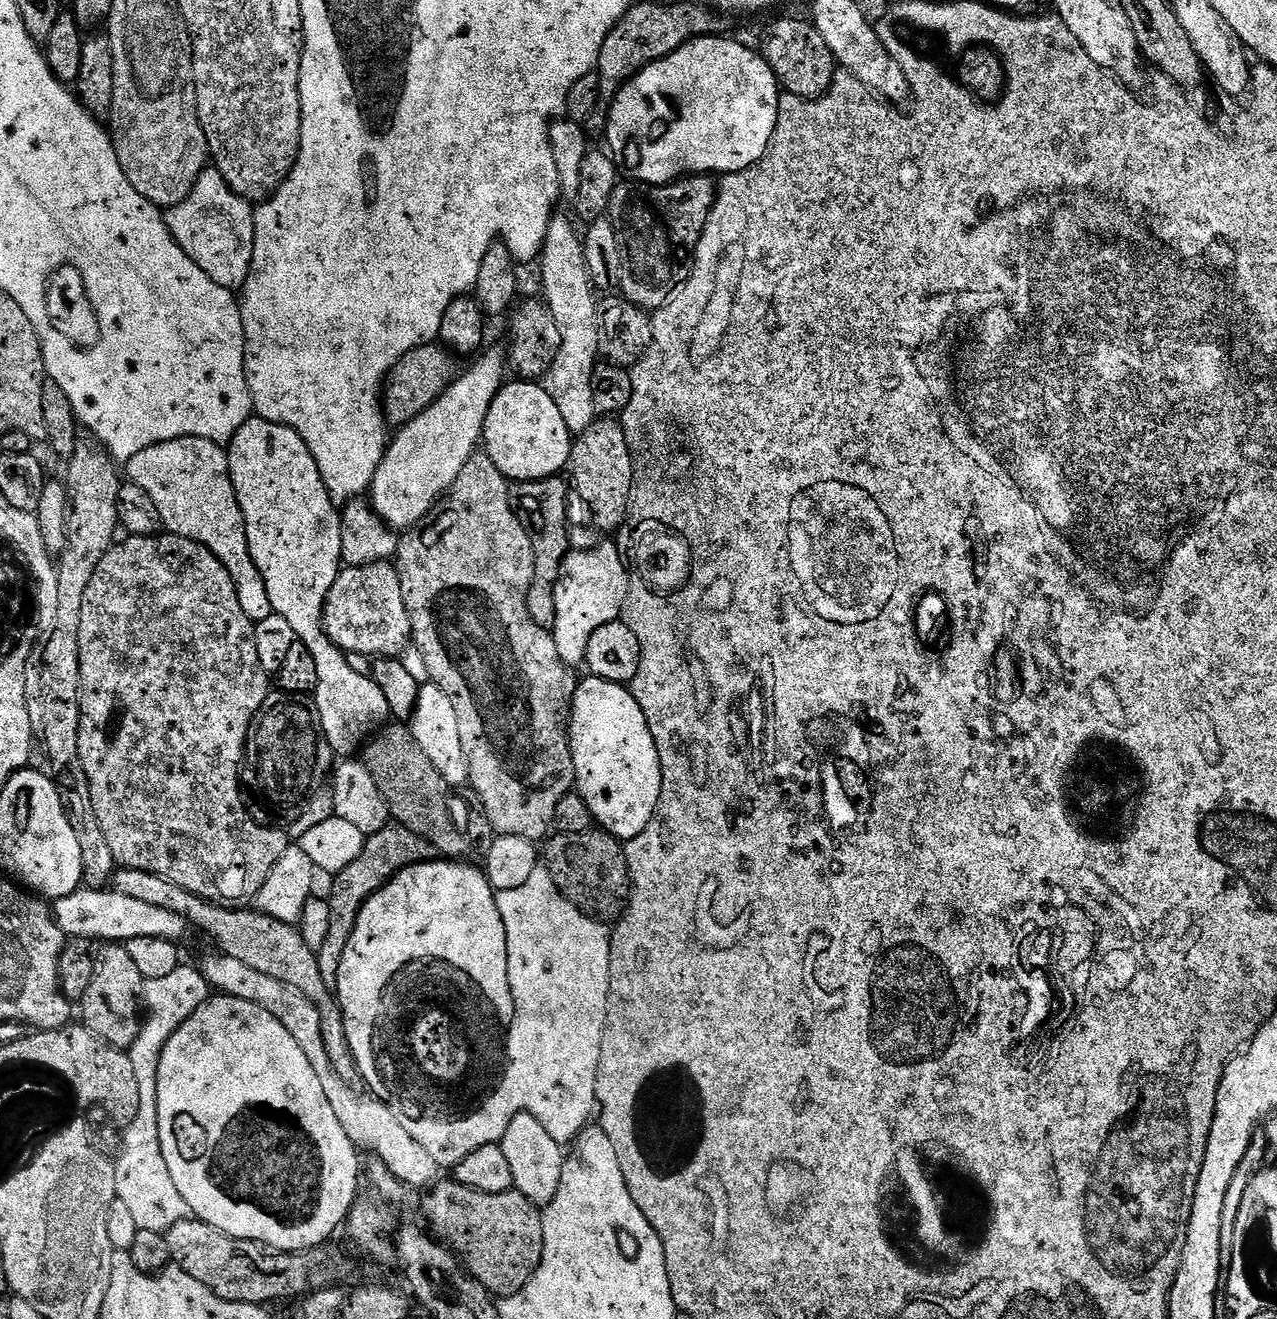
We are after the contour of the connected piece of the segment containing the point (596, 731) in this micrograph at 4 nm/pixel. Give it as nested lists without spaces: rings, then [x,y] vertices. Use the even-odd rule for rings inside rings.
[[[591,674],[585,675],[585,677],[585,680],[581,679],[577,683],[576,692],[572,695],[572,714],[568,722],[568,741],[572,744],[572,761],[576,771],[574,788],[578,795],[584,799],[586,806],[590,808],[593,821],[603,831],[615,836],[617,840],[627,842],[633,840],[638,834],[642,834],[642,830],[646,830],[648,823],[656,819],[656,808],[660,804],[660,787],[662,786],[662,770],[660,769],[658,750],[656,749],[654,738],[650,734],[650,726],[646,722],[646,714],[642,710],[642,706],[638,706],[638,702],[632,696],[631,691],[623,684],[615,684]]]

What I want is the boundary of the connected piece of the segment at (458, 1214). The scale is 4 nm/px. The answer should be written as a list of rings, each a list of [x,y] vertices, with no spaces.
[[[455,1179],[446,1180],[437,1183],[425,1195],[429,1195],[424,1200],[425,1214],[432,1219],[433,1226],[445,1236],[443,1239],[448,1248],[459,1257],[464,1271],[476,1279],[493,1297],[513,1296],[515,1292],[526,1286],[526,1282],[536,1273],[540,1265],[544,1245],[542,1234],[544,1217],[541,1209],[515,1190],[502,1194],[486,1194],[457,1184]]]

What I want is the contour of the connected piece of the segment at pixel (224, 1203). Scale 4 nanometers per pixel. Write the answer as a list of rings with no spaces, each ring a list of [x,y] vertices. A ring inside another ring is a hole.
[[[223,994],[213,995],[205,1004],[198,1006],[198,1010],[194,1010],[194,1014],[190,1014],[190,1018],[186,1022],[182,1022],[182,1026],[169,1038],[169,1041],[165,1044],[165,1048],[162,1050],[160,1065],[157,1068],[156,1124],[158,1126],[160,1150],[162,1157],[166,1160],[166,1168],[170,1172],[170,1177],[174,1180],[174,1186],[177,1187],[178,1194],[190,1206],[192,1216],[197,1220],[206,1222],[210,1226],[214,1226],[218,1230],[222,1230],[222,1234],[226,1234],[230,1238],[253,1240],[259,1244],[265,1244],[266,1247],[272,1248],[276,1252],[311,1252],[324,1246],[324,1243],[339,1228],[341,1231],[342,1225],[348,1219],[348,1213],[352,1211],[352,1205],[357,1203],[358,1196],[356,1196],[356,1187],[359,1186],[360,1180],[362,1184],[361,1153],[358,1151],[356,1145],[350,1142],[346,1130],[342,1130],[342,1122],[338,1122],[338,1114],[334,1114],[334,1106],[330,1106],[330,1098],[326,1098],[326,1090],[322,1090],[322,1082],[318,1078],[314,1066],[310,1066],[310,1058],[306,1058],[306,1054],[302,1054],[302,1046],[298,1046],[298,1042],[294,1042],[294,1034],[290,1034],[290,1030],[286,1030],[286,1026],[282,1026],[282,1022],[278,1022],[278,1018],[274,1018],[274,1014],[266,1014],[266,1010],[262,1010],[262,1006],[254,1006],[254,1002],[242,1002],[242,998],[234,998],[233,996],[225,996]]]

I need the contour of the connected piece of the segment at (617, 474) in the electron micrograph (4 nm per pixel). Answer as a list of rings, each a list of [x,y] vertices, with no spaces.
[[[597,418],[592,425],[575,437],[572,453],[568,459],[567,471],[570,475],[570,484],[582,499],[588,503],[589,513],[595,517],[599,512],[616,512],[616,508],[628,507],[628,499],[634,493],[634,473],[632,470],[632,455],[626,442],[623,423],[616,418]]]

